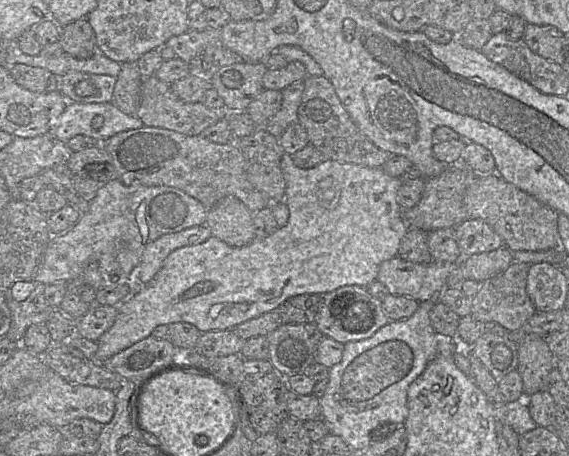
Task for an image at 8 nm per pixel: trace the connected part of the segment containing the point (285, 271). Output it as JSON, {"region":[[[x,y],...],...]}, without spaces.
{"region":[[[283,154],[280,160],[280,168],[283,173],[286,189],[284,202],[289,209],[289,219],[285,226],[278,228],[266,238],[255,238],[249,244],[242,247],[232,247],[215,236],[210,236],[201,244],[184,246],[172,251],[164,260],[162,267],[147,283],[144,288],[134,295],[130,295],[117,306],[117,316],[114,324],[96,341],[98,348],[94,360],[103,364],[107,359],[124,349],[132,346],[140,340],[151,336],[152,331],[159,325],[170,325],[177,322],[186,322],[194,325],[201,333],[219,330],[231,330],[237,325],[262,314],[278,309],[287,299],[303,294],[326,294],[343,286],[367,287],[377,280],[381,264],[398,255],[398,249],[408,227],[403,218],[403,209],[397,202],[397,192],[402,178],[394,178],[387,175],[380,167],[367,167],[352,163],[343,163],[334,160],[323,160],[315,167],[303,169],[297,167],[291,155]]]}

